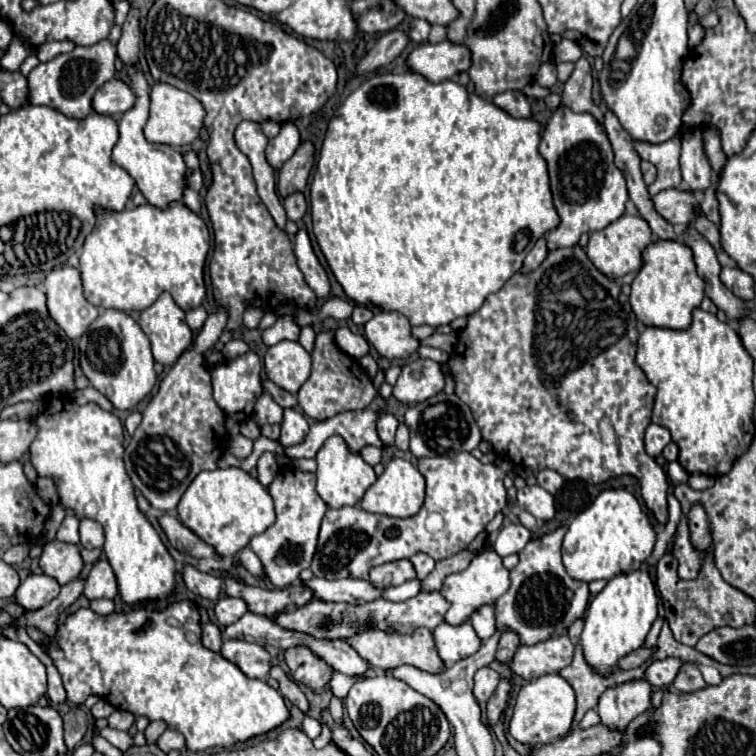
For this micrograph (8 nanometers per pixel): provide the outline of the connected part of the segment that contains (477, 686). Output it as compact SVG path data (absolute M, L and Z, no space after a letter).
M480 668L476 674L474 674L474 696L480 704L484 704L496 690L500 682L500 674L492 668Z

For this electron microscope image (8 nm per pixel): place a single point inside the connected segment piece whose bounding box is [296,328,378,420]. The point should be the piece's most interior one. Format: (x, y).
(338, 383)

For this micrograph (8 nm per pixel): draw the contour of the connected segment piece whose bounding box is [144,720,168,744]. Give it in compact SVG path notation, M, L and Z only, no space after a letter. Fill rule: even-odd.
M164 720L150 722L150 726L148 726L148 728L146 728L146 732L144 732L144 734L146 734L146 740L154 744L154 742L158 740L158 736L160 736L160 734L162 734L166 728L168 728L168 724L166 724Z

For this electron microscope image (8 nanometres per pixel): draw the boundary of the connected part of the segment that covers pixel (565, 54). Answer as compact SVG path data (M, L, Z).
M562 40L554 46L554 62L576 62L582 56L582 50L572 40Z

